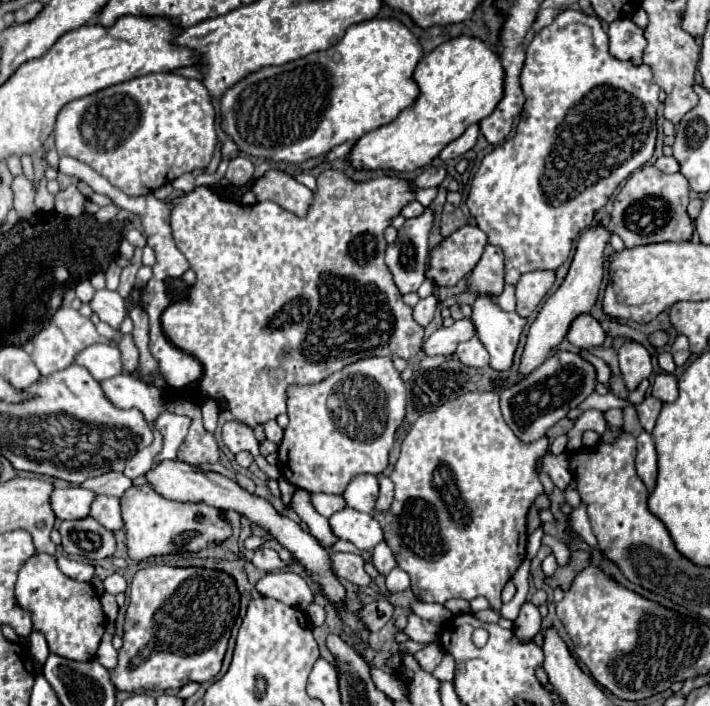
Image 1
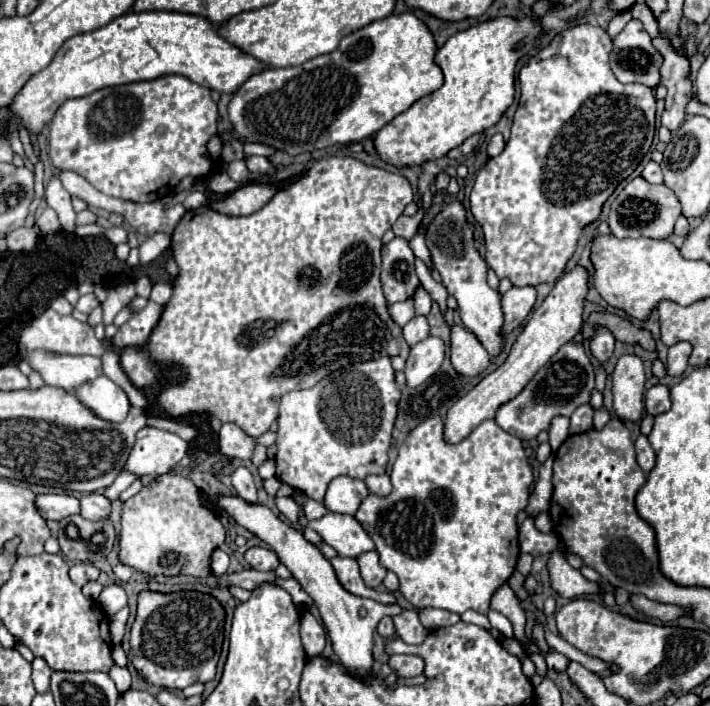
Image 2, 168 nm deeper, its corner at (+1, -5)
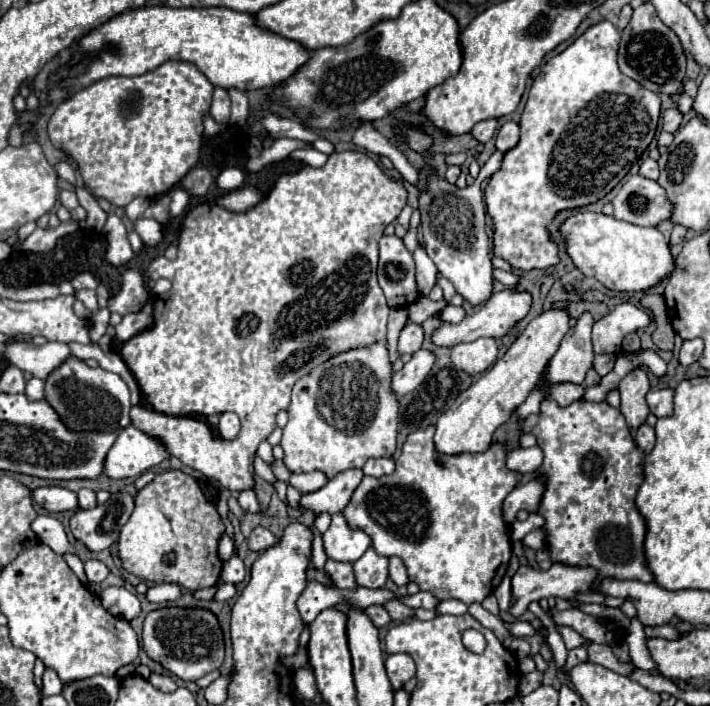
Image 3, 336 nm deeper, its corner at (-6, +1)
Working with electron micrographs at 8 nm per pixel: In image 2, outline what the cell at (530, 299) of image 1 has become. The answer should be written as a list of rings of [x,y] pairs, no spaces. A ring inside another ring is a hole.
[[[512,286],[502,296],[502,310],[504,310],[502,332],[508,334],[508,332],[516,330],[526,320],[530,310],[534,308],[534,302],[536,302],[536,288],[534,286],[522,286],[522,288]]]

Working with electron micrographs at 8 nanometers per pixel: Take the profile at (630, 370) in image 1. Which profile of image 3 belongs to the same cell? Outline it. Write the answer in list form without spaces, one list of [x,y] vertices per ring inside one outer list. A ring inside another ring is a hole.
[[[633,370],[619,382],[621,392],[621,414],[627,420],[629,428],[639,428],[649,416],[649,406],[645,402],[645,394],[649,390],[649,380],[645,370]]]

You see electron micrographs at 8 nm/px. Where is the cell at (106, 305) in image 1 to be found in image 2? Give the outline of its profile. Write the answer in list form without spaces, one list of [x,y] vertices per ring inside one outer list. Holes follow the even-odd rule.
[[[94,294],[80,296],[80,300],[78,300],[78,304],[76,304],[76,308],[78,308],[80,312],[86,312],[86,314],[90,314],[96,306],[100,306],[100,302],[98,302],[98,298],[96,298]]]

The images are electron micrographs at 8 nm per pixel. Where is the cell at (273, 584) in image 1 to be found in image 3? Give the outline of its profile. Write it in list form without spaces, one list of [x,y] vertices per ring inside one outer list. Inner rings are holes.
[[[217,584],[217,592],[213,596],[213,600],[231,600],[235,596],[235,586],[233,584]]]

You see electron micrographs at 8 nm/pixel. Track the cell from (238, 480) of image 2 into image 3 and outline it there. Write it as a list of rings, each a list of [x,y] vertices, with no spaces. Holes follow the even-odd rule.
[[[243,490],[237,498],[239,506],[249,512],[249,514],[259,514],[259,502],[257,502],[257,494],[253,490]]]

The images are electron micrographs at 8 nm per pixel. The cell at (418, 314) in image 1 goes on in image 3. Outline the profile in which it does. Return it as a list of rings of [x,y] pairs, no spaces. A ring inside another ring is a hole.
[[[409,322],[399,334],[399,354],[415,354],[415,350],[421,348],[421,342],[423,342],[421,326]]]

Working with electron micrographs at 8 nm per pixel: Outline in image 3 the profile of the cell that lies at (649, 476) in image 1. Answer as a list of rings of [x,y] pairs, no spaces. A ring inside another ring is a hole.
[[[647,424],[639,426],[639,430],[637,430],[637,434],[635,434],[635,442],[637,442],[637,446],[639,446],[645,454],[651,452],[653,446],[655,446],[655,430],[653,430],[651,426],[647,426]]]

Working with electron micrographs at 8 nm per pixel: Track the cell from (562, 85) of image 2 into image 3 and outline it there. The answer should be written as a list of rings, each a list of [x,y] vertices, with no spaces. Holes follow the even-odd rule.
[[[603,20],[585,34],[581,34],[567,50],[549,58],[541,74],[533,80],[523,114],[521,114],[521,140],[515,148],[505,152],[501,170],[491,176],[485,188],[485,206],[493,218],[495,256],[507,260],[519,270],[547,268],[559,262],[557,246],[549,240],[545,226],[565,208],[587,206],[613,190],[619,180],[641,158],[645,148],[655,136],[659,122],[661,100],[655,92],[643,88],[633,78],[625,76],[617,66],[619,30]]]

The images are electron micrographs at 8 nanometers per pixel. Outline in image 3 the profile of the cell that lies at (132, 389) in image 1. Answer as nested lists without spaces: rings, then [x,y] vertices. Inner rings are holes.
[[[67,358],[45,380],[45,400],[59,414],[61,422],[75,432],[113,432],[131,424],[129,420],[129,388],[113,372],[89,368],[79,358]]]

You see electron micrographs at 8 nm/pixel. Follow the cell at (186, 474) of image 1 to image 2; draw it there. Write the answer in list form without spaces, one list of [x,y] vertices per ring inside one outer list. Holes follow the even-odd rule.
[[[218,496],[216,504],[220,510],[228,512],[236,520],[236,524],[250,530],[254,536],[258,536],[278,554],[280,562],[292,572],[292,576],[300,582],[300,586],[314,600],[324,620],[324,626],[328,630],[328,636],[332,640],[332,648],[336,656],[340,658],[340,664],[348,668],[350,672],[356,672],[358,676],[368,678],[370,668],[372,668],[372,634],[384,616],[398,616],[402,608],[398,604],[380,604],[368,598],[360,598],[344,590],[342,584],[336,580],[332,564],[324,558],[320,548],[308,542],[300,530],[282,522],[268,506],[250,504],[242,500],[240,496]]]

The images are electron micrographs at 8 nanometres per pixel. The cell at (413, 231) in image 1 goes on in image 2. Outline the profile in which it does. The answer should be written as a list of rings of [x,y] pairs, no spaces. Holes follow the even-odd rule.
[[[396,236],[382,248],[382,286],[388,304],[414,296],[420,286],[414,268],[414,252],[406,238]]]

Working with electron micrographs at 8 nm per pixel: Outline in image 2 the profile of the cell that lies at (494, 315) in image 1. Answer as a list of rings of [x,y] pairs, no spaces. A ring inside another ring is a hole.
[[[448,202],[440,214],[432,218],[432,222],[426,228],[426,246],[432,254],[432,260],[442,276],[442,284],[446,286],[448,294],[452,294],[458,300],[458,312],[464,322],[464,326],[476,334],[480,344],[488,350],[492,358],[496,358],[506,344],[506,336],[500,332],[504,326],[504,312],[500,308],[500,300],[488,300],[482,306],[482,294],[498,294],[494,288],[486,282],[486,262],[480,258],[472,230],[466,222],[464,206],[460,202]]]

